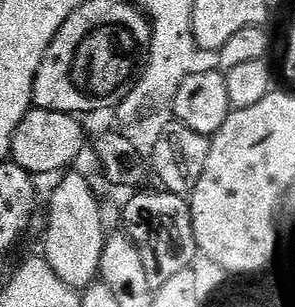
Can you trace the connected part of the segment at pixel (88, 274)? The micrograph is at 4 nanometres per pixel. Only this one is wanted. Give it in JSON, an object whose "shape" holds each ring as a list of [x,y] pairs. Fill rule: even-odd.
{"shape":[[[75,171],[64,172],[58,178],[60,181],[51,193],[41,256],[53,269],[53,275],[61,279],[61,283],[82,291],[94,284],[99,276],[105,232],[103,233],[103,217],[99,214],[99,201],[95,198],[94,187],[81,174],[71,172]]]}

